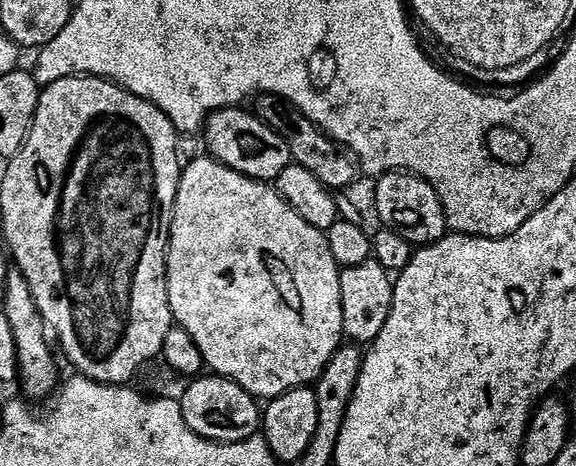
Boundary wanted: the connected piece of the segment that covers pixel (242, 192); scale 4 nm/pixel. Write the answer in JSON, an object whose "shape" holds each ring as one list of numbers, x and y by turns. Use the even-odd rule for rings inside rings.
{"shape":[[211,156,196,158,183,167,180,183,176,192,176,202,170,211,170,229,168,230,168,304,172,309,175,325,181,326,190,336,204,357,205,367,213,375,237,382,243,390,250,392,257,400,271,400,300,386,311,387,316,379,330,364,334,352,340,349,344,338,342,324,342,300,340,299,340,272,334,256,330,252,328,235,314,228,298,216,280,195,267,182,258,182,247,178,230,168,226,168]]}

